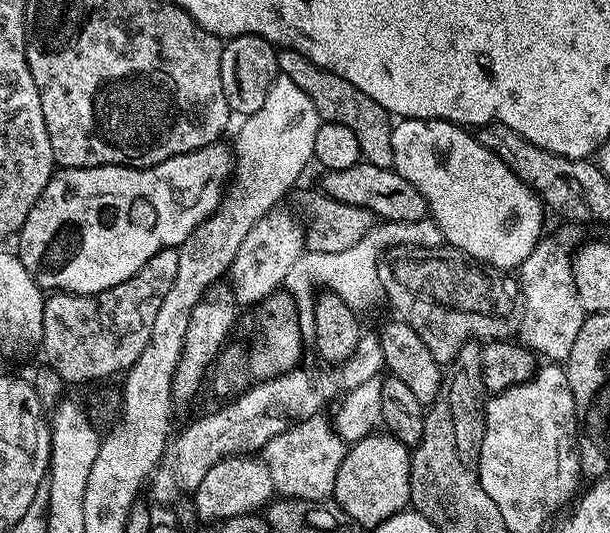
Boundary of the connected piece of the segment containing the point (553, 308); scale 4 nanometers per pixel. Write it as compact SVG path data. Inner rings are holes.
M543 237L528 256L528 260L524 260L520 267L520 297L524 303L522 327L517 332L521 345L530 347L535 355L541 356L551 363L565 363L566 357L572 352L572 344L576 344L576 335L580 333L580 328L588 316L586 309L580 304L580 296L576 292L571 247L566 247L558 238Z

